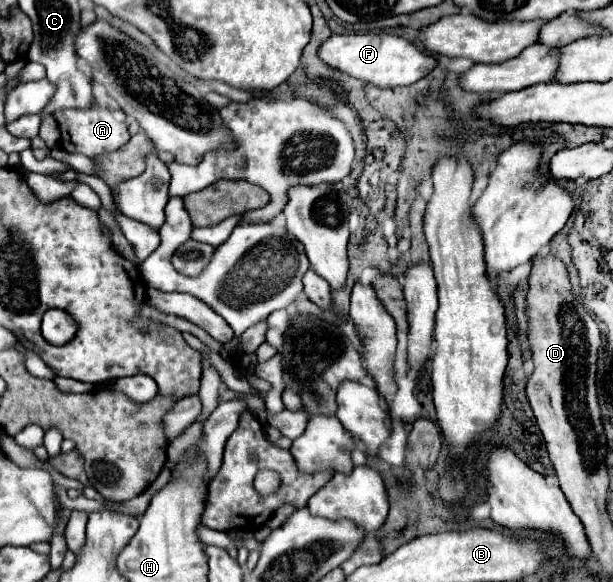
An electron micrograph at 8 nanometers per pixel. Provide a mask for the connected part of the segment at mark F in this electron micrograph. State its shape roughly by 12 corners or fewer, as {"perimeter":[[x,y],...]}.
{"perimeter":[[387,32],[331,34],[319,60],[377,88],[407,86],[435,60]]}

